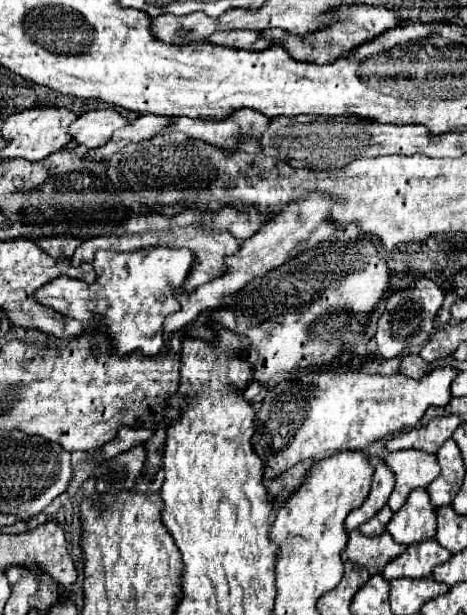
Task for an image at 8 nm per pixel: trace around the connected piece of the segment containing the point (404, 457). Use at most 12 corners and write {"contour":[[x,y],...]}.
{"contour":[[421,450],[385,454],[395,474],[389,506],[397,512],[411,490],[427,488],[441,472]]}

